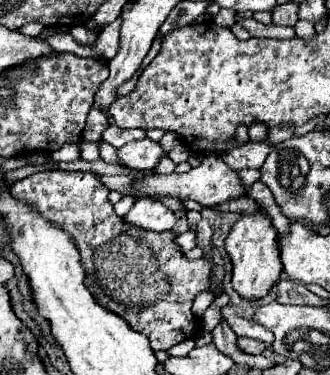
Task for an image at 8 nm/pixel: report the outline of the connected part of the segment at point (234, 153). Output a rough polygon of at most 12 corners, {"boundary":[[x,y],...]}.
{"boundary":[[270,143],[236,147],[222,159],[234,171],[260,169]]}

